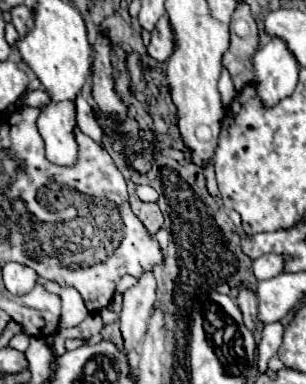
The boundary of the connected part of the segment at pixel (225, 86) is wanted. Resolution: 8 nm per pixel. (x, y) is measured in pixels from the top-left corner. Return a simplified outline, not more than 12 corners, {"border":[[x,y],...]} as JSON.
{"border":[[223,67],[219,79],[219,93],[223,105],[235,97],[229,71]]}

